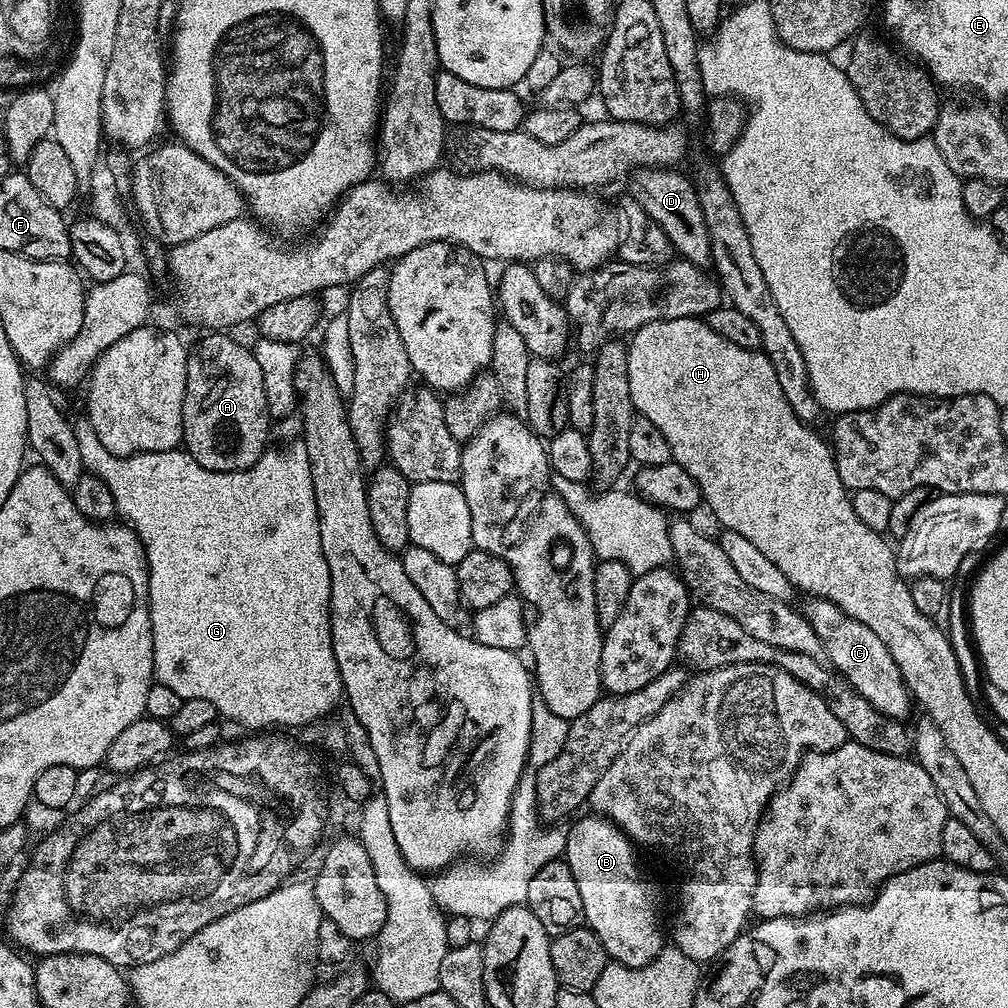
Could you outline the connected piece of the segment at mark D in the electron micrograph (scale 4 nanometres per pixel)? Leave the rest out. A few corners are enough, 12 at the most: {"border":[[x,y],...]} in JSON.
{"border":[[641,167],[631,191],[692,264],[712,259],[695,183]]}

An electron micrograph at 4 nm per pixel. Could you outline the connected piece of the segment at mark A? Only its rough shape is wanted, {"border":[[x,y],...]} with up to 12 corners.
{"border":[[208,334],[188,353],[183,447],[241,472],[268,444],[253,349]]}

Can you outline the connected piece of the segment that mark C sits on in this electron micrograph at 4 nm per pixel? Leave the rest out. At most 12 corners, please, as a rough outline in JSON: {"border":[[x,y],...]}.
{"border":[[834,602],[802,615],[827,663],[882,714],[907,721],[912,693],[882,638]]}

